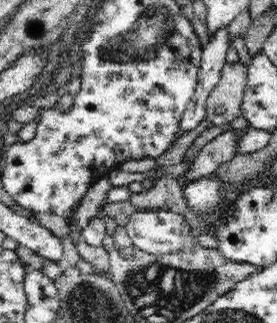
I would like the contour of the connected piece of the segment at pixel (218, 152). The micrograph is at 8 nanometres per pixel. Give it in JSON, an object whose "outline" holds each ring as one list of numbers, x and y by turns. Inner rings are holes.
{"outline":[[236,130,224,132,200,149,198,155,189,163,186,173,175,178,183,192,190,183,208,178,217,167,234,159,234,139]]}

